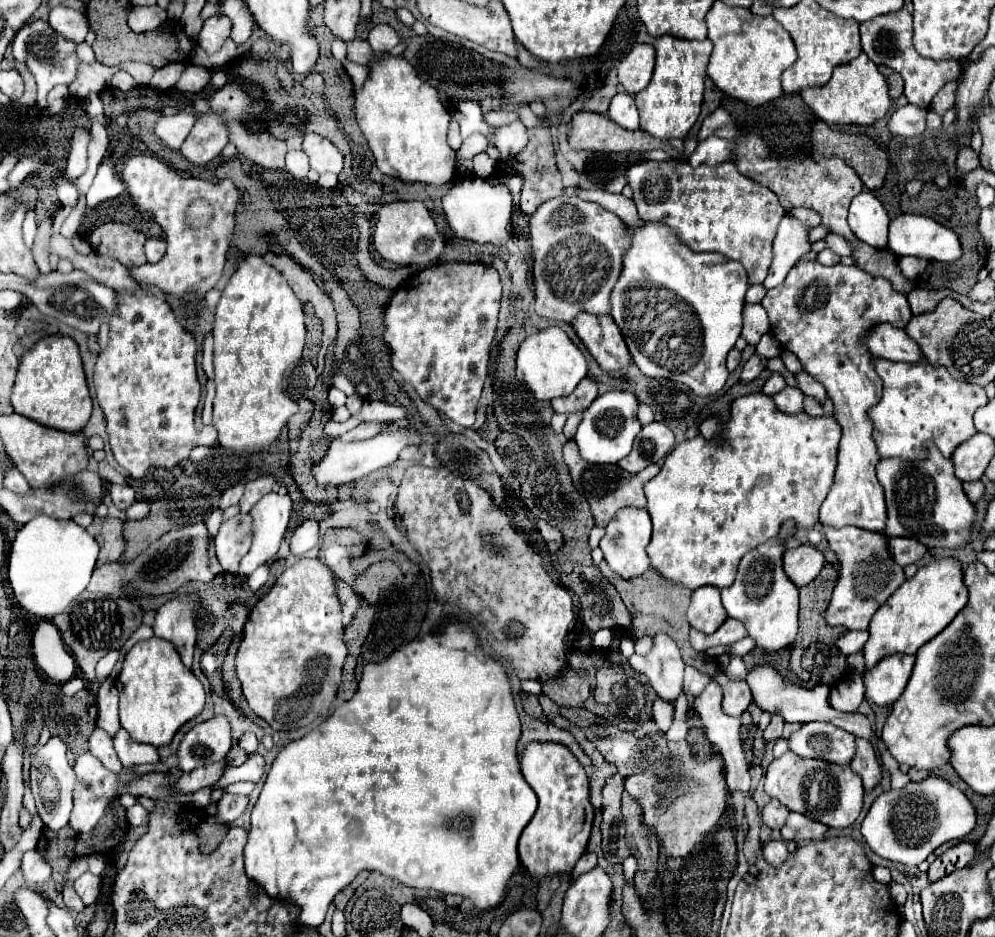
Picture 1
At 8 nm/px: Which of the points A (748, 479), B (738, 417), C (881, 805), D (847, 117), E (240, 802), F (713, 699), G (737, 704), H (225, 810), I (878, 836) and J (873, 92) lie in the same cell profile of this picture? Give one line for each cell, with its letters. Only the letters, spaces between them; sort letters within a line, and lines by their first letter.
A B
C I
D J
E H
F
G

